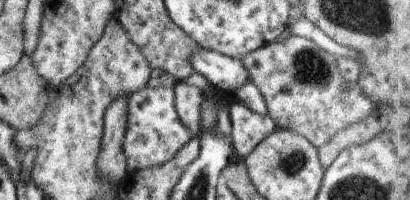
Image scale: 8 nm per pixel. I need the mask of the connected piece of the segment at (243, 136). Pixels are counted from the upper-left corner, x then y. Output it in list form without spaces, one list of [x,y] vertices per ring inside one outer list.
[[[231,100],[228,114],[231,120],[230,138],[234,156],[242,159],[276,129],[275,121],[270,116],[254,112],[242,101]]]

